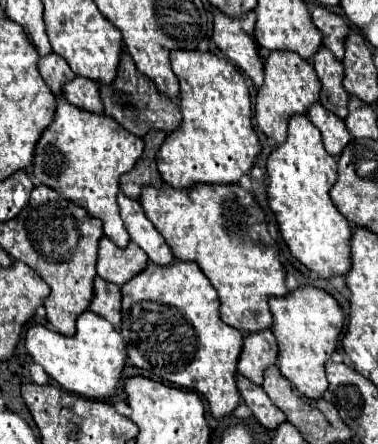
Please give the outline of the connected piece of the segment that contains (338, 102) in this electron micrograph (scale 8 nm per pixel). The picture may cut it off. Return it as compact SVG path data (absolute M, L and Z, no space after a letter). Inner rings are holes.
M320 45L320 49L312 57L312 65L318 73L318 79L322 83L320 91L320 105L338 115L340 119L346 117L346 101L350 95L342 87L342 77L344 77L344 67L342 63L332 55L330 49Z

